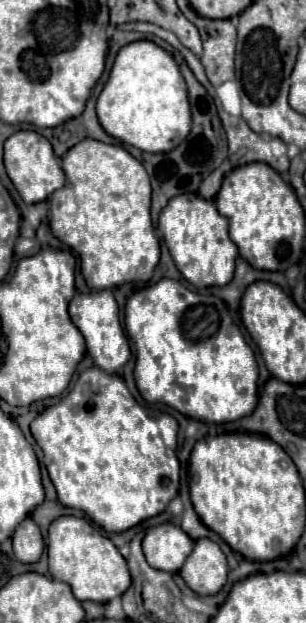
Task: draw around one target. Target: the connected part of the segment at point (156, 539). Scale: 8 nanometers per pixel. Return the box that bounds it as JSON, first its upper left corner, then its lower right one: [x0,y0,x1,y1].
[142,525,194,573]

